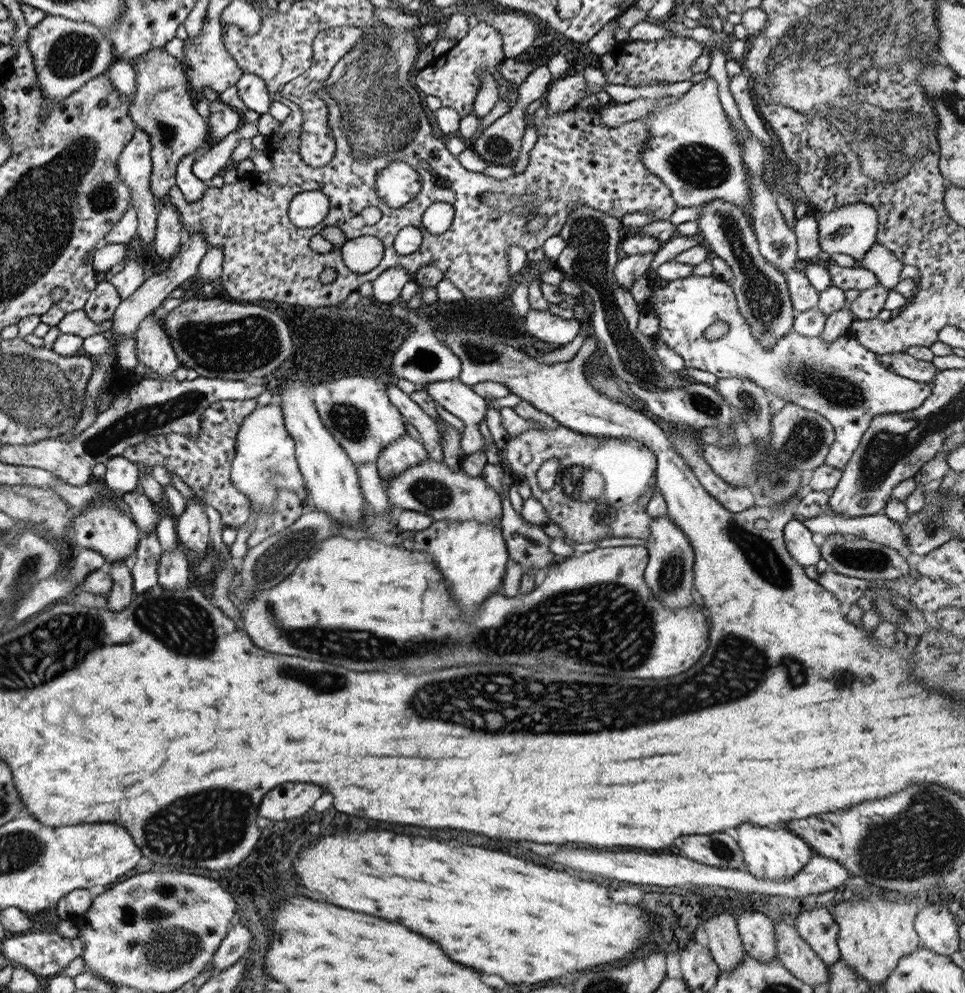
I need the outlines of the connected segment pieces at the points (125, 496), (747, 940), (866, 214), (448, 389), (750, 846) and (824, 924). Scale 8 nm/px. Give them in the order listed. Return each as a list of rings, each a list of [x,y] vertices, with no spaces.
[[[139,490],[124,492],[120,495],[132,521],[136,524],[139,534],[155,533],[154,528],[158,522],[157,514],[154,512],[153,503]]]
[[[743,911],[735,916],[736,927],[747,955],[760,963],[776,958],[773,922],[758,911]]]
[[[847,204],[829,213],[819,213],[819,211],[809,207],[803,217],[815,220],[819,248],[825,254],[840,252],[841,254],[851,256],[855,260],[861,259],[876,240],[875,224],[877,224],[877,220],[875,220],[875,210],[865,206],[865,204],[851,204],[851,206]]]
[[[458,378],[428,382],[421,386],[441,408],[462,420],[466,429],[477,429],[478,424],[484,420],[487,411],[485,399]]]
[[[741,823],[736,826],[735,832],[737,832],[736,842],[742,854],[742,862],[746,866],[746,871],[755,878],[777,880],[783,876],[793,876],[813,855],[803,840],[794,836],[782,825],[762,827]]]
[[[814,907],[799,911],[794,919],[799,936],[811,947],[811,950],[829,966],[840,958],[836,943],[838,926],[830,910]]]

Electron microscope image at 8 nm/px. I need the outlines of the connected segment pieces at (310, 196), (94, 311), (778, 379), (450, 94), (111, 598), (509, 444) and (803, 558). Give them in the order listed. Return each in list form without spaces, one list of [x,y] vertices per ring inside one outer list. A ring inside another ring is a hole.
[[[319,191],[297,193],[288,202],[288,221],[295,227],[309,229],[320,224],[329,211],[328,198]]]
[[[106,277],[96,282],[96,287],[87,297],[86,303],[82,306],[81,310],[91,322],[101,324],[101,322],[111,318],[119,301],[120,296],[117,289]]]
[[[715,274],[709,276],[693,276],[667,281],[662,285],[650,288],[645,308],[650,308],[658,320],[657,339],[662,340],[683,360],[684,367],[711,372],[716,378],[746,378],[755,386],[761,387],[769,397],[777,396],[785,402],[820,414],[834,428],[834,439],[825,455],[824,464],[842,469],[856,449],[862,434],[870,420],[876,414],[906,413],[919,408],[930,395],[931,384],[915,382],[910,378],[893,374],[885,370],[877,361],[877,355],[859,344],[852,333],[845,332],[832,341],[824,341],[821,337],[803,336],[793,330],[787,331],[778,338],[770,349],[764,349],[750,333],[745,319],[739,314],[730,282],[726,282]],[[715,322],[725,322],[727,333],[716,340],[706,340],[703,332],[707,326]]]
[[[479,21],[470,28],[468,33],[456,41],[455,45],[446,53],[433,58],[423,69],[415,72],[411,84],[421,95],[434,96],[441,102],[441,107],[455,110],[461,118],[472,113],[472,105],[477,92],[479,92],[479,72],[489,72],[491,78],[497,82],[497,102],[506,101],[508,112],[517,102],[517,88],[509,87],[506,81],[496,72],[495,66],[506,57],[503,52],[505,41],[501,33],[488,22]]]
[[[124,562],[119,564],[105,563],[104,569],[111,578],[111,590],[106,596],[106,606],[111,614],[121,612],[124,606],[131,602],[132,594],[132,580],[129,574],[129,568],[125,566]]]
[[[520,401],[517,405],[513,406],[512,409],[513,412],[515,412],[515,414],[521,418],[534,420],[535,422],[545,424],[545,426],[528,428],[522,433],[519,432],[517,436],[507,436],[506,446],[504,444],[504,448],[499,449],[499,454],[501,456],[501,461],[505,461],[509,465],[512,475],[514,476],[514,483],[518,483],[520,481],[527,482],[529,488],[531,489],[531,497],[541,503],[541,506],[546,512],[547,521],[556,524],[562,530],[563,534],[565,534],[567,538],[571,539],[571,542],[577,542],[579,544],[594,542],[600,538],[621,538],[623,536],[628,536],[629,538],[646,539],[649,536],[648,526],[650,520],[653,517],[650,517],[647,515],[647,513],[645,513],[645,506],[647,502],[649,502],[649,499],[652,498],[653,494],[657,494],[658,488],[656,487],[654,477],[654,472],[656,469],[656,458],[648,448],[645,448],[645,446],[641,445],[640,442],[629,438],[609,438],[603,436],[589,436],[588,434],[579,434],[574,430],[569,430],[566,426],[561,426],[561,424],[559,424],[552,416],[537,410],[534,406],[531,406],[531,404],[525,401]],[[553,458],[556,458],[559,461],[559,466],[556,470],[553,486],[549,490],[541,490],[536,479],[537,470],[539,470],[539,467],[541,464],[543,464],[543,462]]]
[[[791,518],[782,528],[782,539],[786,546],[787,554],[799,566],[805,568],[814,565],[820,559],[820,550],[811,540],[811,532],[798,520]]]

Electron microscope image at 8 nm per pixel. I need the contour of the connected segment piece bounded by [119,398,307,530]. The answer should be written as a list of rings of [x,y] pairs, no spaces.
[[[248,398],[247,400],[220,400],[209,404],[205,410],[199,415],[199,432],[195,440],[188,439],[187,437],[179,436],[179,434],[167,434],[148,436],[141,442],[128,446],[124,451],[119,454],[123,458],[130,460],[138,469],[150,468],[152,470],[155,466],[165,467],[168,472],[173,472],[175,476],[178,476],[191,490],[194,492],[194,496],[199,498],[203,504],[215,508],[220,514],[221,522],[224,526],[238,527],[247,521],[251,521],[254,526],[267,526],[267,524],[277,524],[277,528],[281,530],[286,526],[289,526],[292,522],[295,522],[299,515],[307,510],[307,506],[304,500],[300,499],[294,492],[290,490],[283,490],[278,488],[273,499],[275,505],[262,506],[262,504],[252,504],[250,500],[241,494],[230,481],[230,464],[233,455],[235,454],[236,432],[239,425],[242,423],[243,418],[247,416],[256,407],[254,398]]]

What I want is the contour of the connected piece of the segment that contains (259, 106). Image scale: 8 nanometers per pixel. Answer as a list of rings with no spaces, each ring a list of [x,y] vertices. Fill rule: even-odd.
[[[242,73],[234,86],[237,88],[237,96],[247,109],[258,113],[259,116],[267,113],[272,102],[269,100],[267,88],[259,76]]]

